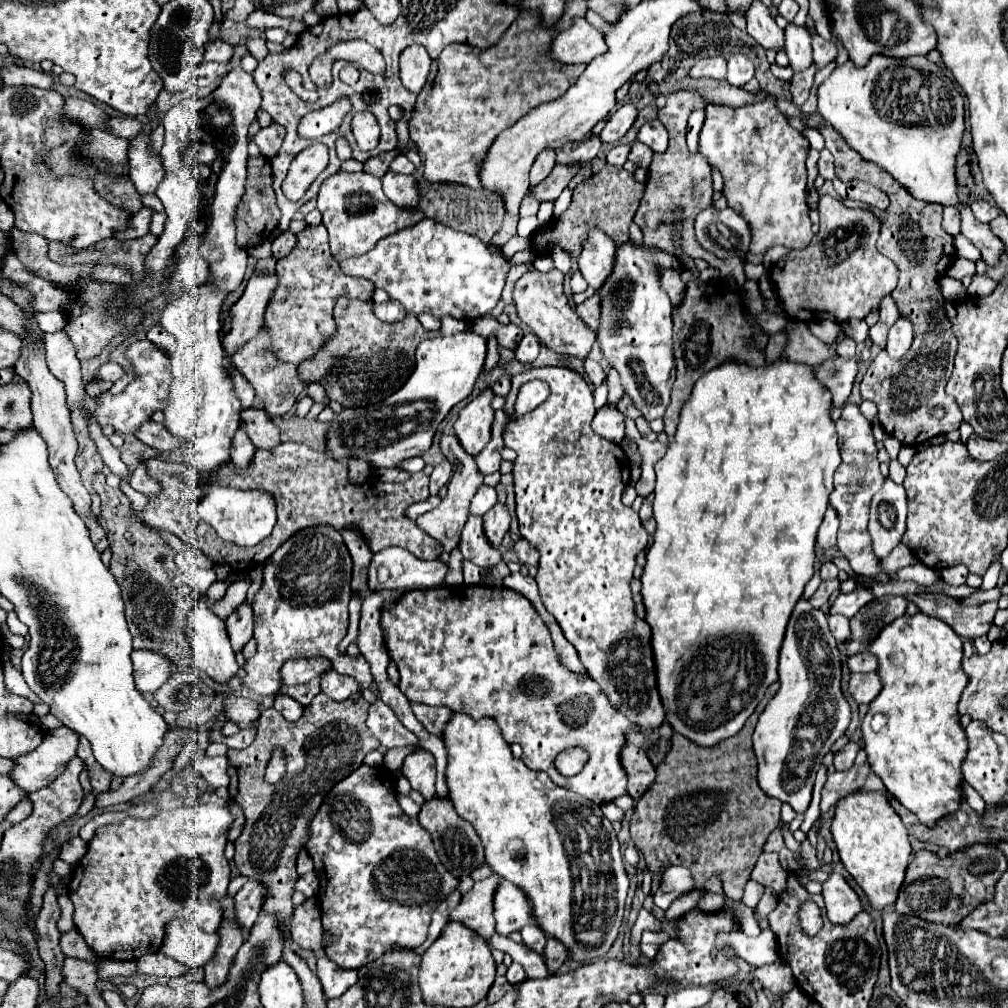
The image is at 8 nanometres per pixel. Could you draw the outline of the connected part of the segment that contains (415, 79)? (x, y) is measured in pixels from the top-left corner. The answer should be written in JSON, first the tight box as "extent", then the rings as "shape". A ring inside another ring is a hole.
{"extent":[400,44,430,94],"shape":[[[412,44],[408,46],[402,54],[400,54],[400,80],[402,84],[418,94],[424,84],[426,84],[426,76],[430,72],[430,56],[426,54],[426,48],[424,46],[418,46],[418,44]]]}

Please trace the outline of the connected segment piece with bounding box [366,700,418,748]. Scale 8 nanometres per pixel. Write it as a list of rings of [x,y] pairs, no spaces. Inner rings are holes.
[[[376,700],[370,706],[370,714],[366,720],[370,732],[382,742],[382,746],[386,748],[396,748],[396,746],[410,746],[410,744],[418,744],[418,738],[414,738],[414,734],[410,734],[410,730],[406,730],[402,726],[402,722],[398,722],[396,714],[382,702]]]

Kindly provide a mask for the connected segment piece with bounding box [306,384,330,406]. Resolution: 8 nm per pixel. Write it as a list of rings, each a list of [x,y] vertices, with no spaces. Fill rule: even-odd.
[[[310,384],[308,390],[306,390],[306,394],[308,394],[314,402],[320,402],[320,404],[324,404],[324,406],[330,404],[330,400],[326,398],[326,392],[324,392],[324,388],[322,388],[320,384]]]

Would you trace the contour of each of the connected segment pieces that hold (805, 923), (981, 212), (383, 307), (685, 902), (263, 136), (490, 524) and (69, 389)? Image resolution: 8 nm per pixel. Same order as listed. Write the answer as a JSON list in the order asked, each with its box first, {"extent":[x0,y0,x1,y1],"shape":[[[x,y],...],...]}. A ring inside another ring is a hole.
[{"extent":[798,900,824,936],"shape":[[[810,900],[802,902],[802,906],[798,908],[798,920],[800,920],[802,932],[808,936],[816,936],[824,926],[822,910],[818,908],[816,902],[810,902]]]},{"extent":[970,200,1000,224],"shape":[[[976,200],[970,208],[972,208],[976,220],[980,220],[980,222],[984,222],[984,224],[988,224],[990,220],[994,220],[994,218],[1000,214],[1000,210],[998,210],[996,206],[992,206],[992,204],[984,202],[984,200]]]},{"extent":[374,300,406,322],"shape":[[[388,300],[384,304],[374,304],[374,314],[382,320],[382,322],[398,322],[406,316],[406,310],[402,310],[402,304],[400,302],[394,302],[394,300]]]},{"extent":[666,890,706,920],"shape":[[[694,890],[694,892],[690,892],[690,894],[680,896],[678,900],[674,900],[674,902],[672,902],[672,906],[670,906],[670,908],[668,908],[668,912],[666,912],[666,914],[672,914],[672,916],[666,916],[666,918],[668,918],[668,920],[680,918],[680,916],[682,916],[682,914],[686,914],[688,910],[692,910],[704,894],[706,894],[704,890]]]},{"extent":[254,122,286,158],"shape":[[[272,122],[268,128],[260,128],[260,132],[256,134],[254,140],[266,158],[274,158],[284,142],[284,134],[286,134],[286,130],[282,130],[282,126],[278,126],[276,122]]]},{"extent":[482,504,510,548],"shape":[[[496,504],[494,510],[486,512],[484,518],[482,518],[482,526],[484,526],[484,534],[490,542],[490,546],[500,548],[502,538],[508,532],[508,526],[510,526],[510,514],[508,514],[506,506]]]},{"extent":[44,330,86,414],"shape":[[[62,330],[54,334],[46,334],[44,344],[46,344],[48,368],[58,380],[64,382],[70,406],[76,406],[82,414],[86,414],[86,410],[82,408],[82,400],[84,400],[82,372],[80,372],[80,362],[74,354],[74,346],[66,342],[66,336],[62,334]]]}]

